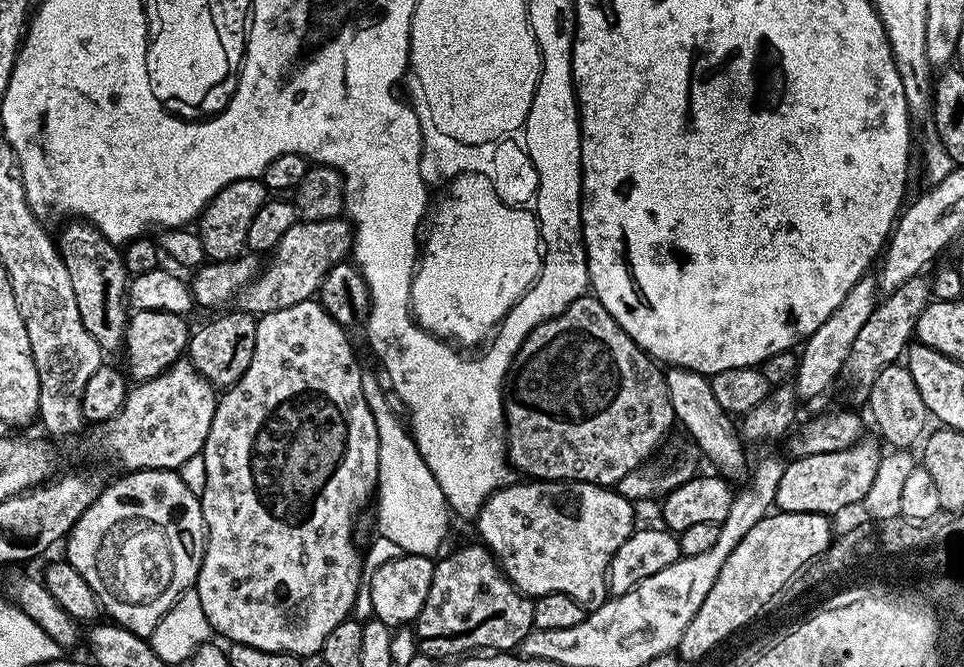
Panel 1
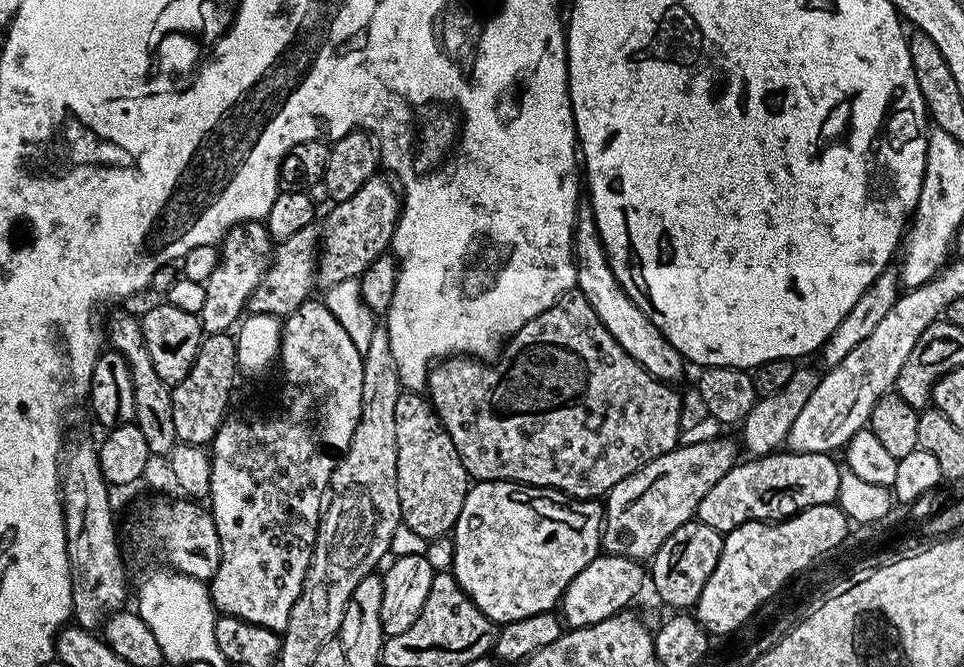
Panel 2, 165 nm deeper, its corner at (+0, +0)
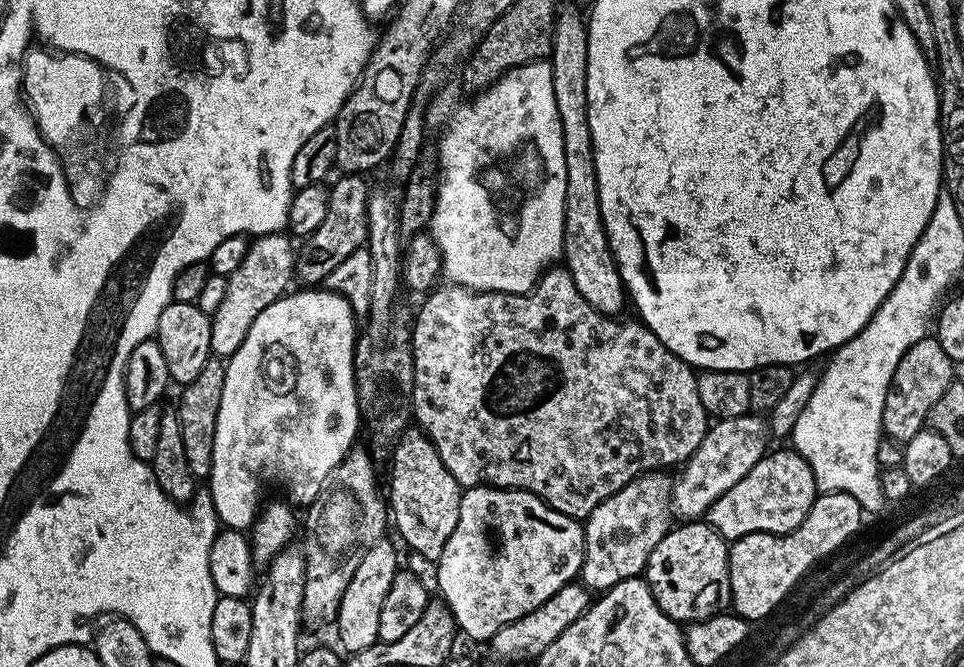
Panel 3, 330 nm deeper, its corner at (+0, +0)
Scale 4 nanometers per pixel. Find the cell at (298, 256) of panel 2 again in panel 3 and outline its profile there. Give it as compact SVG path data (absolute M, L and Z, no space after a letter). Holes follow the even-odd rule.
M360 174L337 175L336 185L330 188L330 210L326 210L326 219L322 226L314 230L303 241L296 257L295 279L304 286L316 286L324 282L340 263L350 254L365 247L368 243L368 194L370 184Z

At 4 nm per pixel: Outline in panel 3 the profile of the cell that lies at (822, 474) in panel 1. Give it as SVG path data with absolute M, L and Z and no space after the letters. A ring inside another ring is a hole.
M794 450L787 451L769 451L749 470L746 478L734 482L726 494L708 507L707 523L718 535L729 542L755 532L780 536L784 532L793 532L804 521L818 495L814 470L810 470L806 458Z

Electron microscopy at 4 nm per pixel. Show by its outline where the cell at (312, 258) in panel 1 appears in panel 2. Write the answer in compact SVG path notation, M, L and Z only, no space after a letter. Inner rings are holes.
M377 174L370 177L362 185L362 190L358 190L358 194L354 194L354 198L338 200L331 205L332 209L329 210L324 224L322 223L322 251L316 266L316 283L321 289L327 290L336 286L338 282L363 276L364 271L378 257L385 255L391 249L392 235L400 217L402 196L397 185L387 175L384 175L385 177L383 175Z

